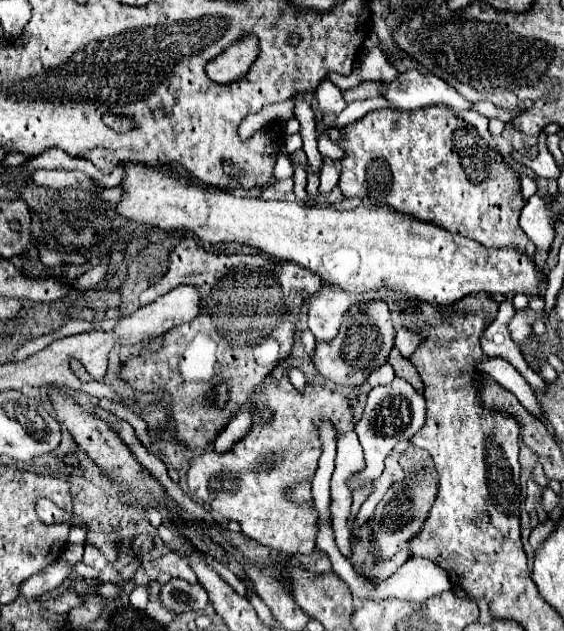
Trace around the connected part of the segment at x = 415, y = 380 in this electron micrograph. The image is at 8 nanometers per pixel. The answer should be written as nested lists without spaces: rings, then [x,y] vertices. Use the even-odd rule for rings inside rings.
[[[394,347],[394,351],[390,353],[390,359],[388,359],[388,363],[392,363],[392,367],[394,367],[394,371],[396,371],[396,377],[410,381],[412,386],[419,393],[423,394],[423,382],[421,381],[416,367],[414,367],[414,365],[412,365],[412,363],[410,363],[406,357],[402,357],[402,355],[398,353],[398,349],[396,349],[396,347]]]

